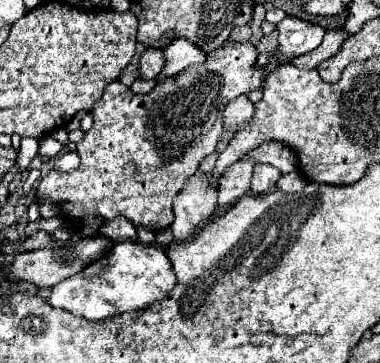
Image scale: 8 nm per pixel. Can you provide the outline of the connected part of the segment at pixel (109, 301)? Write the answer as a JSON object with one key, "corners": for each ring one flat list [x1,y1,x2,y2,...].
{"corners":[[120,241,114,245,114,251,90,263,84,271,56,283,48,303,84,319,102,321,124,311,142,311,154,303,160,303,174,285,176,275,162,247,140,245,138,241]]}

